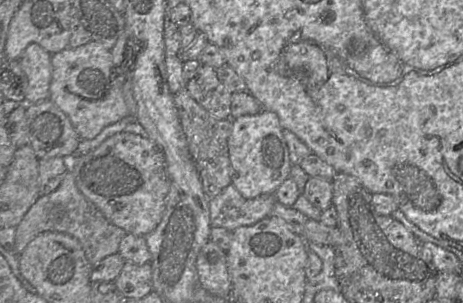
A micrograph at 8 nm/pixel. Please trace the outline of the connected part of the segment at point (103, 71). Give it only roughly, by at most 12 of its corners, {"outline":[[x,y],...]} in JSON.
{"outline":[[111,52],[52,54],[50,100],[81,140],[129,115]]}

